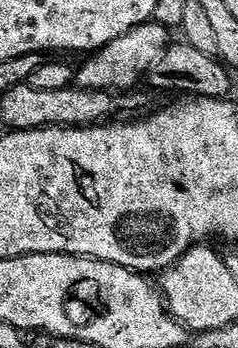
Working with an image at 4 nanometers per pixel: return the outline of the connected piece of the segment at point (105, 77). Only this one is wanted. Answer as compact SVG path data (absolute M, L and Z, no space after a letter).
M147 23L137 25L132 31L120 35L112 43L97 50L93 55L85 58L86 62L76 69L76 85L80 89L91 89L101 93L114 93L115 91L130 91L138 80L145 78L150 68L166 54L172 44L171 30L163 25Z

